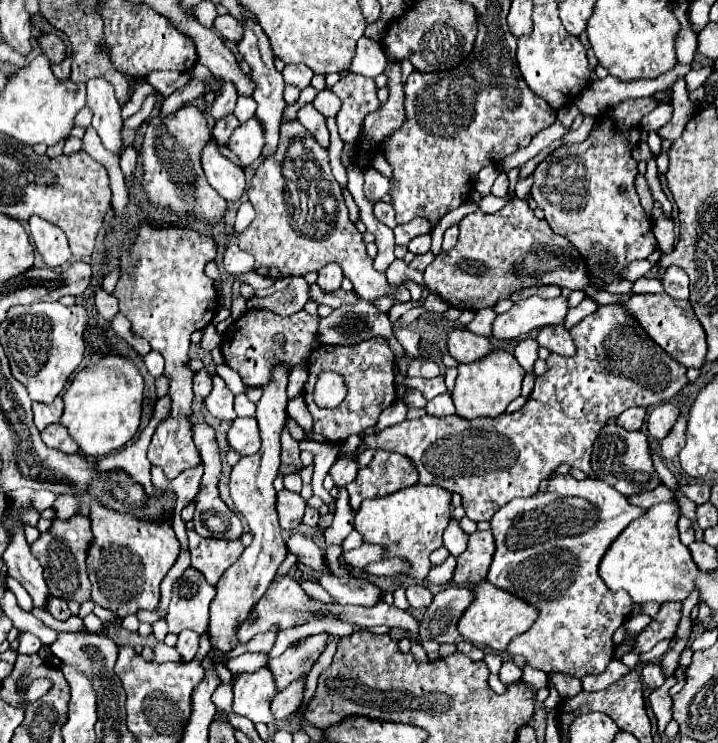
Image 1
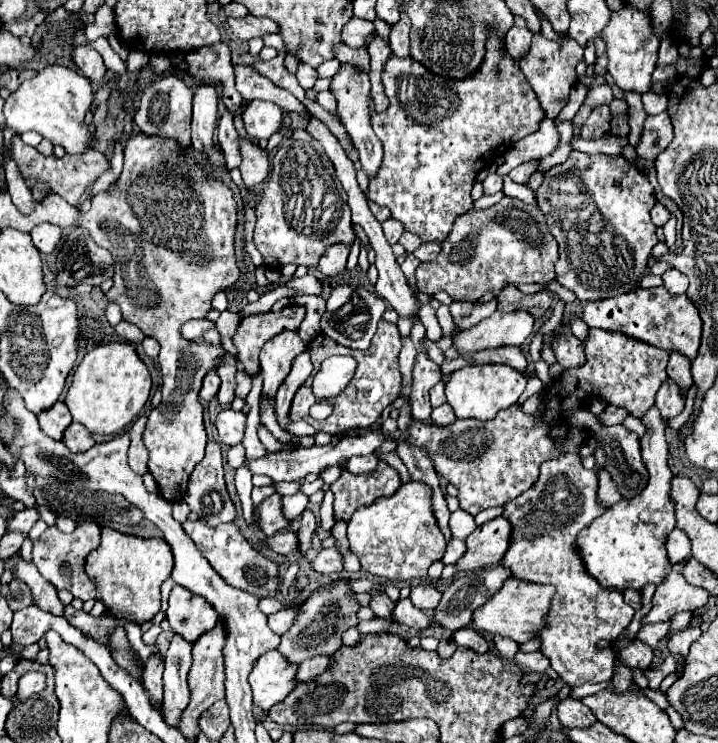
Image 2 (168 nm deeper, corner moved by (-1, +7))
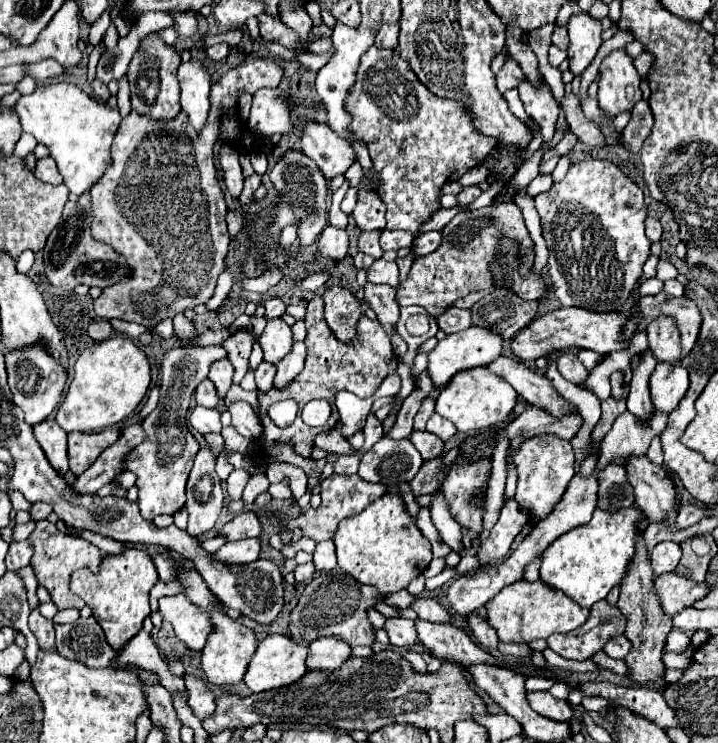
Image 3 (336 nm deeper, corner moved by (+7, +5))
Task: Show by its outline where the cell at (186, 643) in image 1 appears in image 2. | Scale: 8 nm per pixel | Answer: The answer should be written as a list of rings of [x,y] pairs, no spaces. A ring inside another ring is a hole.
[[[173,637],[169,651],[165,653],[165,699],[161,705],[161,717],[169,727],[177,727],[181,721],[183,709],[189,705],[189,687],[187,673],[191,665],[193,645],[183,637]]]

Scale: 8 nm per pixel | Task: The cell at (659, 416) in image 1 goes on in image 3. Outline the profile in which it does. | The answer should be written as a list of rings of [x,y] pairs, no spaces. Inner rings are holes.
[[[659,363],[649,379],[649,387],[651,387],[651,401],[655,409],[669,415],[677,409],[677,405],[687,393],[689,375],[679,363],[677,365]]]

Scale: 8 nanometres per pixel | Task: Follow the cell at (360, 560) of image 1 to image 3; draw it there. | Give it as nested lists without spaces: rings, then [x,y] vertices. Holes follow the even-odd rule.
[[[303,563],[303,565],[297,565],[295,569],[295,583],[305,583],[309,579],[313,579],[317,573],[315,565],[313,563]]]

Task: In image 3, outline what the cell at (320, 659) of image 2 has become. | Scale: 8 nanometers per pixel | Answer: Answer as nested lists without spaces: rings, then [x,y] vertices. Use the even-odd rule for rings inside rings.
[[[319,637],[309,645],[307,669],[333,671],[351,655],[351,647],[337,637]]]

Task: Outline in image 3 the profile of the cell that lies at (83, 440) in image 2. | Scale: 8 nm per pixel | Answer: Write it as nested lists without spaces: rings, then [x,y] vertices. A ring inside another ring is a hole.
[[[105,429],[101,433],[69,433],[69,469],[79,475],[93,465],[103,449],[113,445],[119,439],[119,429]]]

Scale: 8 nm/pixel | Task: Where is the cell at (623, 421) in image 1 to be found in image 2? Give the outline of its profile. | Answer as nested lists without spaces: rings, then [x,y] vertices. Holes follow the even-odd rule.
[[[607,405],[605,411],[603,411],[597,419],[599,419],[601,425],[617,425],[617,423],[621,423],[627,415],[629,415],[629,413],[625,413],[625,409],[619,409],[619,407],[615,407],[615,405]]]

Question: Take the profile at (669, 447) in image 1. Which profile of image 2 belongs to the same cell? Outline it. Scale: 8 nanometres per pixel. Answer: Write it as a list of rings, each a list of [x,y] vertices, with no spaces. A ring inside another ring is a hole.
[[[669,351],[669,363],[667,363],[667,375],[681,385],[681,389],[689,389],[693,385],[693,379],[689,375],[689,359],[677,351]]]

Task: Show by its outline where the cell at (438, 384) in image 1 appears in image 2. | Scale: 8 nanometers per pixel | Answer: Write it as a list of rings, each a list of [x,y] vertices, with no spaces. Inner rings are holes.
[[[439,381],[431,391],[429,391],[429,397],[431,397],[431,407],[439,407],[445,403],[445,385],[443,381]]]

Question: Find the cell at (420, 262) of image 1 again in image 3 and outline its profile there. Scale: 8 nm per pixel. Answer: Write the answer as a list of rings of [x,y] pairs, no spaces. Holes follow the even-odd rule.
[[[427,231],[413,241],[411,253],[413,253],[413,257],[429,255],[439,247],[439,243],[441,243],[441,231]]]

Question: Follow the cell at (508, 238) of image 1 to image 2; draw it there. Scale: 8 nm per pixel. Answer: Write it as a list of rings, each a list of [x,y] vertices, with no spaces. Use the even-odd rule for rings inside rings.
[[[503,197],[497,205],[489,209],[469,209],[463,213],[455,225],[449,237],[443,241],[443,249],[437,255],[435,261],[421,263],[415,271],[417,277],[417,289],[425,295],[435,295],[437,291],[449,293],[453,301],[479,301],[483,293],[501,293],[505,285],[545,285],[555,279],[553,263],[557,261],[557,241],[549,233],[545,215],[537,205],[527,205],[513,197]]]

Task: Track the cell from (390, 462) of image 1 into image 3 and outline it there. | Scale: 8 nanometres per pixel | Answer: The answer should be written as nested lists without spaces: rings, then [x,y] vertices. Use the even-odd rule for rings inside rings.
[[[329,475],[321,481],[321,505],[317,509],[309,509],[303,513],[303,523],[301,523],[301,515],[297,519],[291,519],[291,517],[285,517],[285,515],[279,515],[275,513],[275,517],[281,517],[281,519],[287,519],[289,521],[289,529],[293,531],[295,527],[301,527],[303,529],[303,535],[305,537],[311,537],[313,541],[327,541],[327,539],[333,539],[335,531],[337,531],[337,523],[345,517],[351,517],[351,515],[357,515],[361,513],[369,503],[377,501],[381,495],[387,493],[387,487],[381,485],[381,483],[365,483],[359,475]]]

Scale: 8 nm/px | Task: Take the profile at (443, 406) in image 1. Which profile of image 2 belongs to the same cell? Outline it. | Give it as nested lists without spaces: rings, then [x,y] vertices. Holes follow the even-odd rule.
[[[445,403],[445,405],[437,407],[437,409],[433,409],[431,419],[433,419],[433,423],[435,423],[435,425],[441,425],[441,427],[443,427],[443,425],[451,425],[457,417],[455,417],[455,413],[453,413],[451,405],[449,405],[449,403]]]

